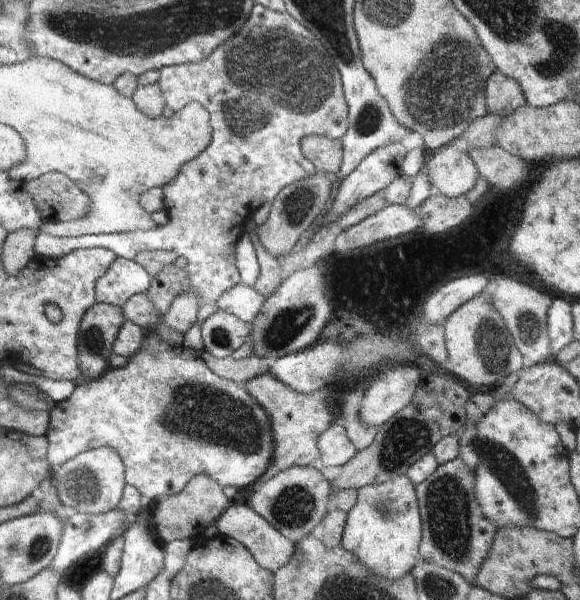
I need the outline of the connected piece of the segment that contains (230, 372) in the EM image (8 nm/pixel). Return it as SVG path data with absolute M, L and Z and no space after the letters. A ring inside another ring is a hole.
M200 350L198 355L217 376L232 380L233 382L246 381L250 378L264 375L269 370L267 368L267 362L265 360L259 360L259 358L245 357L236 359L227 357L218 359L211 356L205 350Z

